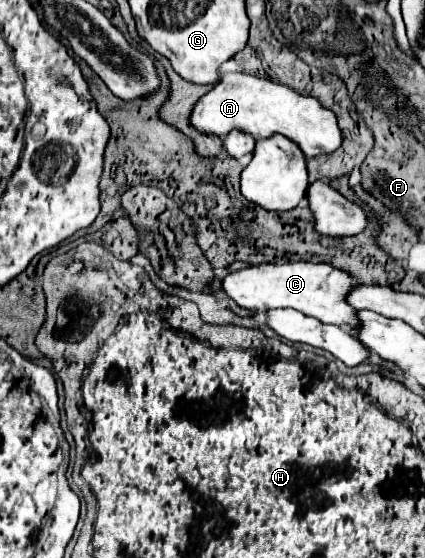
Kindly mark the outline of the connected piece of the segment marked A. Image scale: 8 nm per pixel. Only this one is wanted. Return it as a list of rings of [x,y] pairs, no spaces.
[[[220,71],[220,79],[214,87],[204,93],[192,107],[190,123],[196,131],[208,135],[228,135],[228,131],[244,131],[254,139],[264,139],[268,135],[280,133],[294,139],[306,157],[332,153],[342,143],[342,133],[336,123],[336,115],[322,107],[318,99],[304,97],[286,85],[272,83],[268,79],[258,79],[248,73],[226,73]]]

